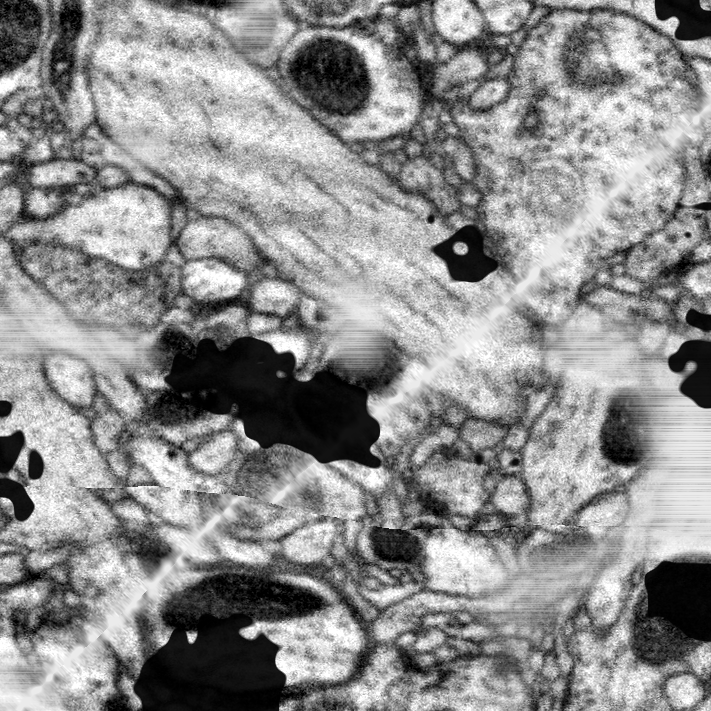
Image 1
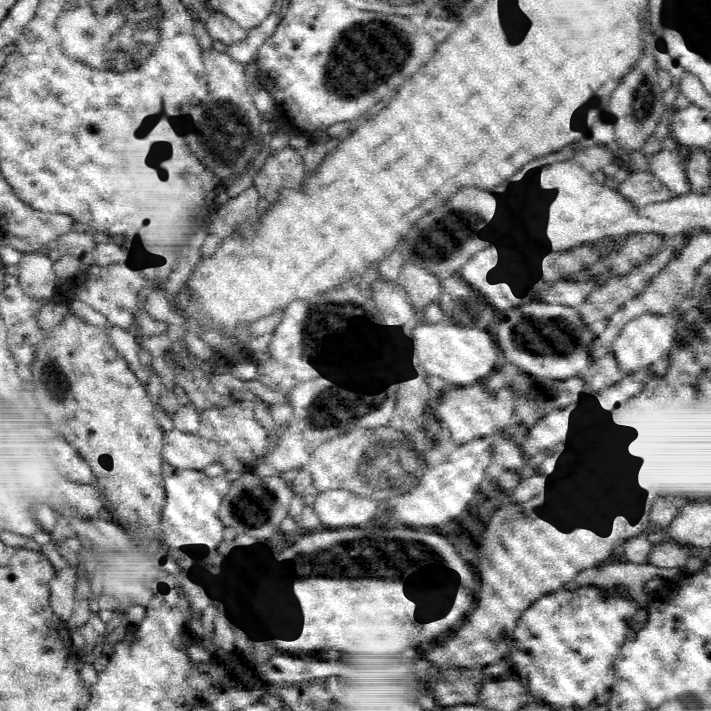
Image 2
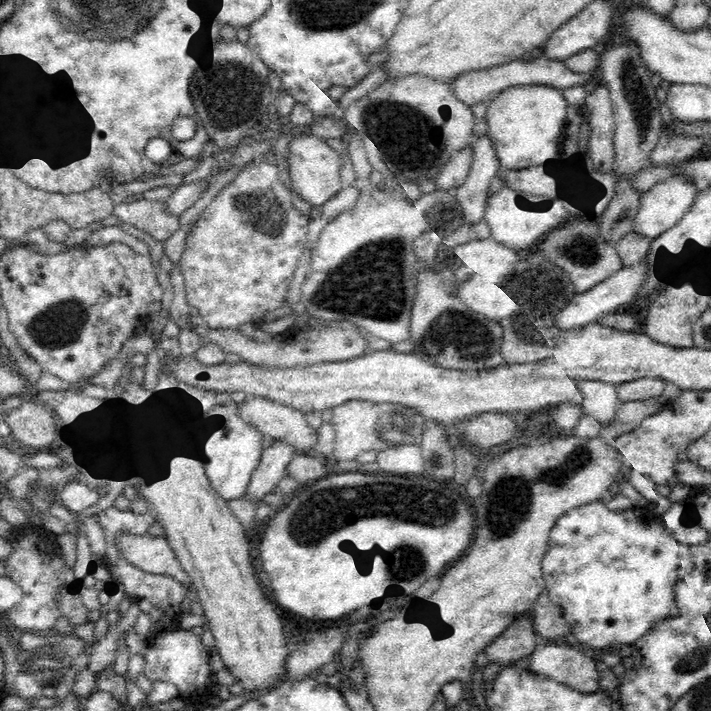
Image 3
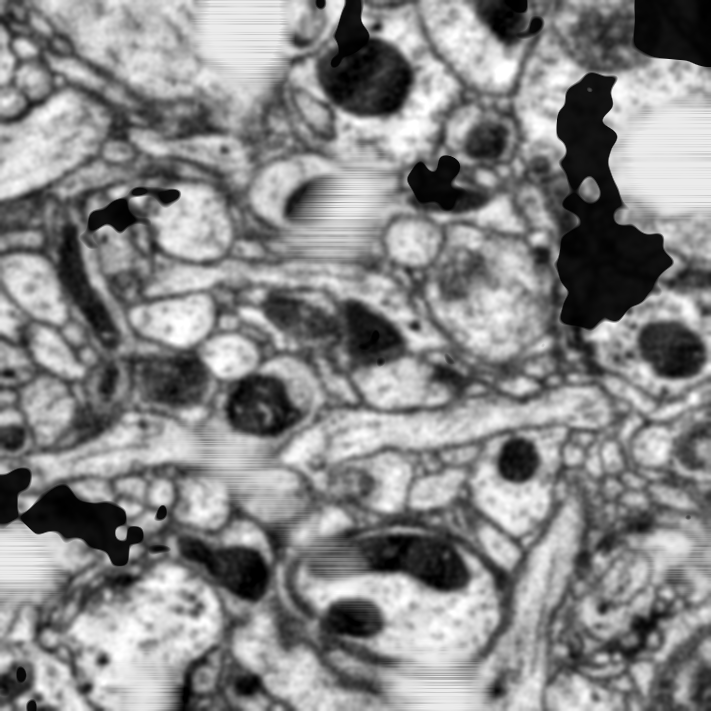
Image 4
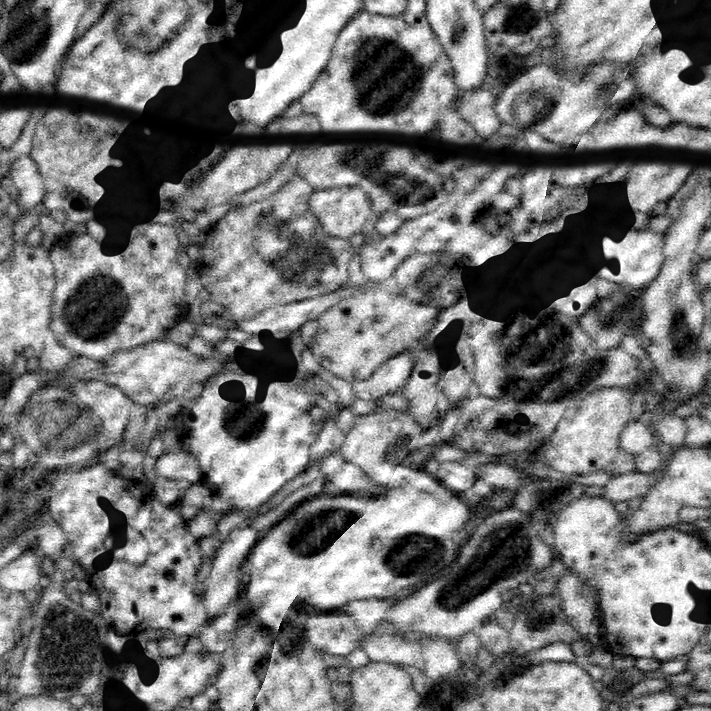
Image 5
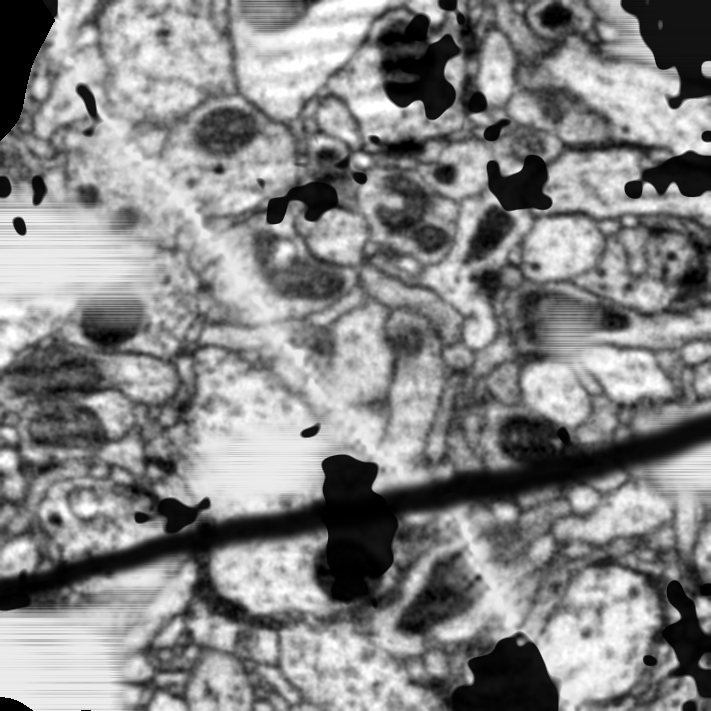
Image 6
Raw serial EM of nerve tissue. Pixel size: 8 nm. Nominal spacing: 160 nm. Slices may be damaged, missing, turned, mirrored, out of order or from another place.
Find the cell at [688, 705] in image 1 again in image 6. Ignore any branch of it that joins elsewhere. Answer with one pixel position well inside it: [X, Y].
[16, 563]

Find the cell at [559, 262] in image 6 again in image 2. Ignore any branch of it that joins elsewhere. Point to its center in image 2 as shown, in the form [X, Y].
[564, 207]

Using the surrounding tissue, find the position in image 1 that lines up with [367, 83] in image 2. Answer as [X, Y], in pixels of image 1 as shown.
[337, 107]

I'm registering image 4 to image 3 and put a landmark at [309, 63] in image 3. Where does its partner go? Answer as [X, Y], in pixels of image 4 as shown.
[390, 140]

